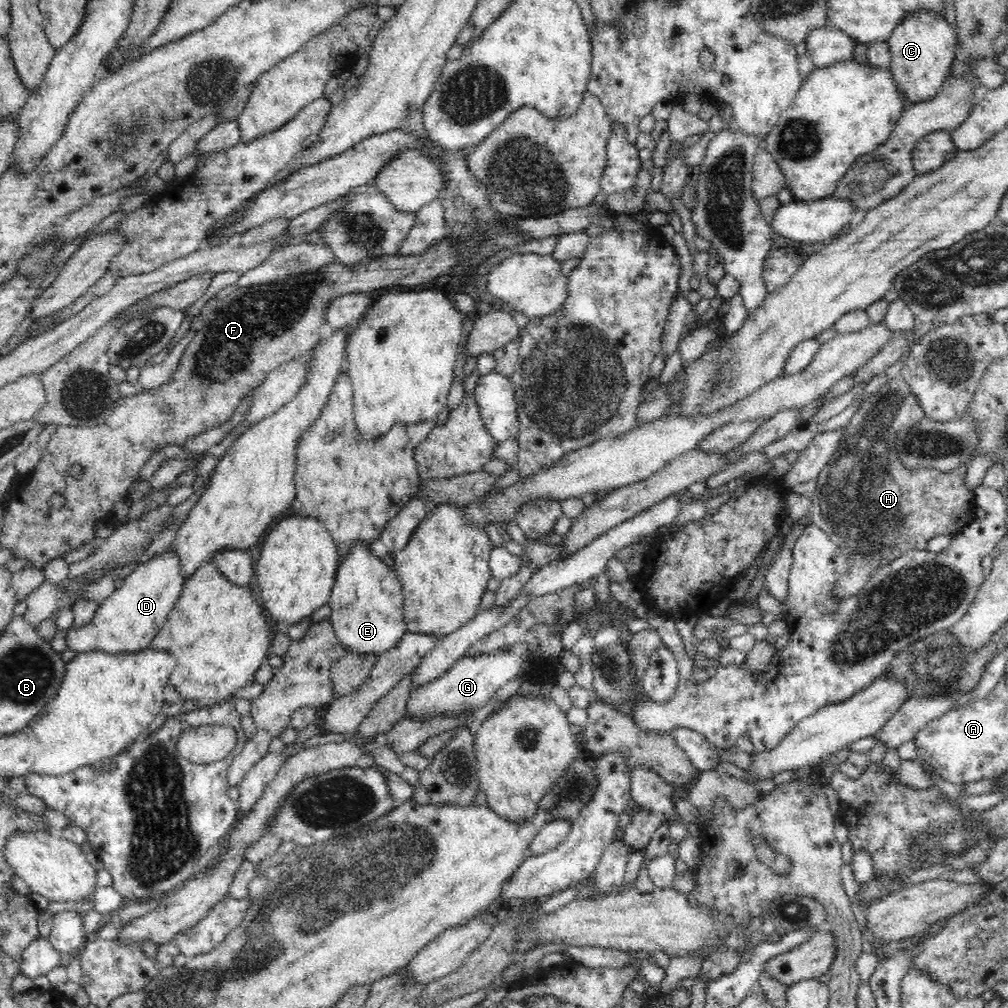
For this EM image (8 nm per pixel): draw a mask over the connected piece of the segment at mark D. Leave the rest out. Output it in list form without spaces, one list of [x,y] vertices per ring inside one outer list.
[[[168,548],[164,554],[154,556],[148,562],[144,562],[132,570],[124,579],[122,586],[116,589],[106,600],[99,603],[98,612],[94,614],[94,618],[90,620],[87,626],[74,628],[66,633],[68,650],[74,650],[76,653],[102,651],[103,653],[116,654],[141,651],[150,647],[154,636],[160,632],[160,628],[166,624],[170,612],[174,610],[174,604],[177,603],[184,585],[181,561],[175,554],[174,548]]]

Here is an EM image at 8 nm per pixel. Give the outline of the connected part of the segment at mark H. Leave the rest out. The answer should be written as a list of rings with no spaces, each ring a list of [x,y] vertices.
[[[901,375],[891,378],[872,397],[868,397],[842,429],[842,440],[830,462],[819,472],[817,490],[811,496],[812,523],[821,529],[842,550],[849,568],[835,582],[833,598],[856,596],[880,566],[890,564],[898,556],[914,550],[926,550],[932,537],[956,536],[972,524],[972,514],[980,501],[974,490],[966,488],[967,467],[950,472],[936,469],[906,468],[898,458],[894,438],[896,432],[914,426],[924,418],[918,398]]]

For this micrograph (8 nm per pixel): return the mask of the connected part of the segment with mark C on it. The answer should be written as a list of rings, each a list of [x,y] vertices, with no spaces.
[[[926,10],[912,12],[894,28],[887,44],[891,52],[891,74],[906,104],[929,101],[947,84],[956,58],[958,38],[945,18]]]

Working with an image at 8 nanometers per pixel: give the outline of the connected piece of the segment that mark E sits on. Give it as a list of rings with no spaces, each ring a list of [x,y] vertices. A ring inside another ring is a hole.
[[[369,544],[352,546],[340,559],[327,604],[332,609],[329,620],[346,650],[379,656],[407,632],[401,582],[394,570],[371,552]]]

